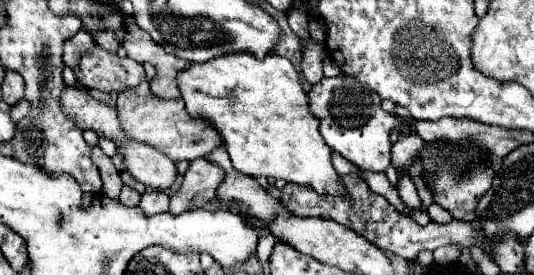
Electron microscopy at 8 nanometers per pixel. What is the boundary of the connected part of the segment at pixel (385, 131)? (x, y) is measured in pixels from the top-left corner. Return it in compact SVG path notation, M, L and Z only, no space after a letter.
M355 76L323 78L309 92L309 108L321 122L321 134L325 142L343 158L359 166L361 170L385 172L391 162L389 132L395 126L407 126L401 118L387 114L381 108L381 98L371 88L365 88Z

